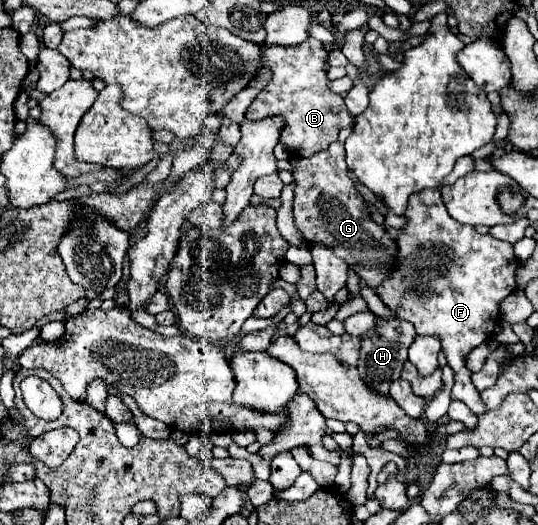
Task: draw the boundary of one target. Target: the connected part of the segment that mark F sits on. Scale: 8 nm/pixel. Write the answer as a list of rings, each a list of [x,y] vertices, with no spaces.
[[[423,189],[409,197],[405,211],[407,225],[397,241],[397,261],[385,277],[385,285],[375,291],[397,319],[411,321],[417,335],[437,335],[443,343],[447,363],[455,371],[451,399],[465,403],[477,417],[485,413],[485,403],[471,383],[471,371],[465,369],[465,357],[477,345],[491,337],[499,303],[515,291],[515,271],[519,261],[513,245],[481,235],[471,225],[461,225],[447,213],[439,189]]]

